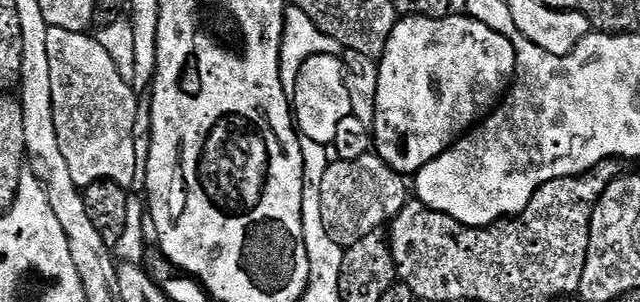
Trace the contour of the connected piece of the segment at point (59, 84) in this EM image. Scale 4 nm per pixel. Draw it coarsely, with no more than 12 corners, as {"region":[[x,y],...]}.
{"region":[[50,27],[59,147],[84,191],[139,177],[137,97],[88,32]]}

